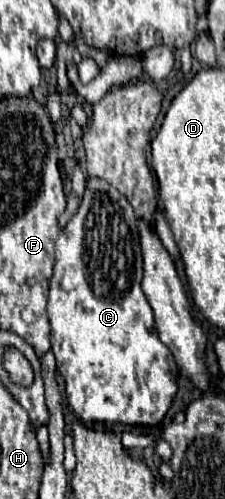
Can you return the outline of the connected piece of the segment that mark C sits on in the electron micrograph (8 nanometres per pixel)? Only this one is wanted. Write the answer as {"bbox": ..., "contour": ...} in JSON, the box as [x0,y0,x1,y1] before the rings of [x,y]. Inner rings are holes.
{"bbox":[48,178,178,426],"contour":[[[88,178],[78,212],[66,228],[62,228],[56,240],[54,274],[50,278],[48,294],[48,318],[52,326],[52,352],[56,356],[56,368],[66,382],[68,404],[84,424],[118,422],[130,426],[156,426],[170,410],[170,400],[178,390],[178,368],[172,354],[158,338],[152,308],[140,288],[140,282],[142,252],[134,210],[126,196],[122,196],[106,180]]]}

